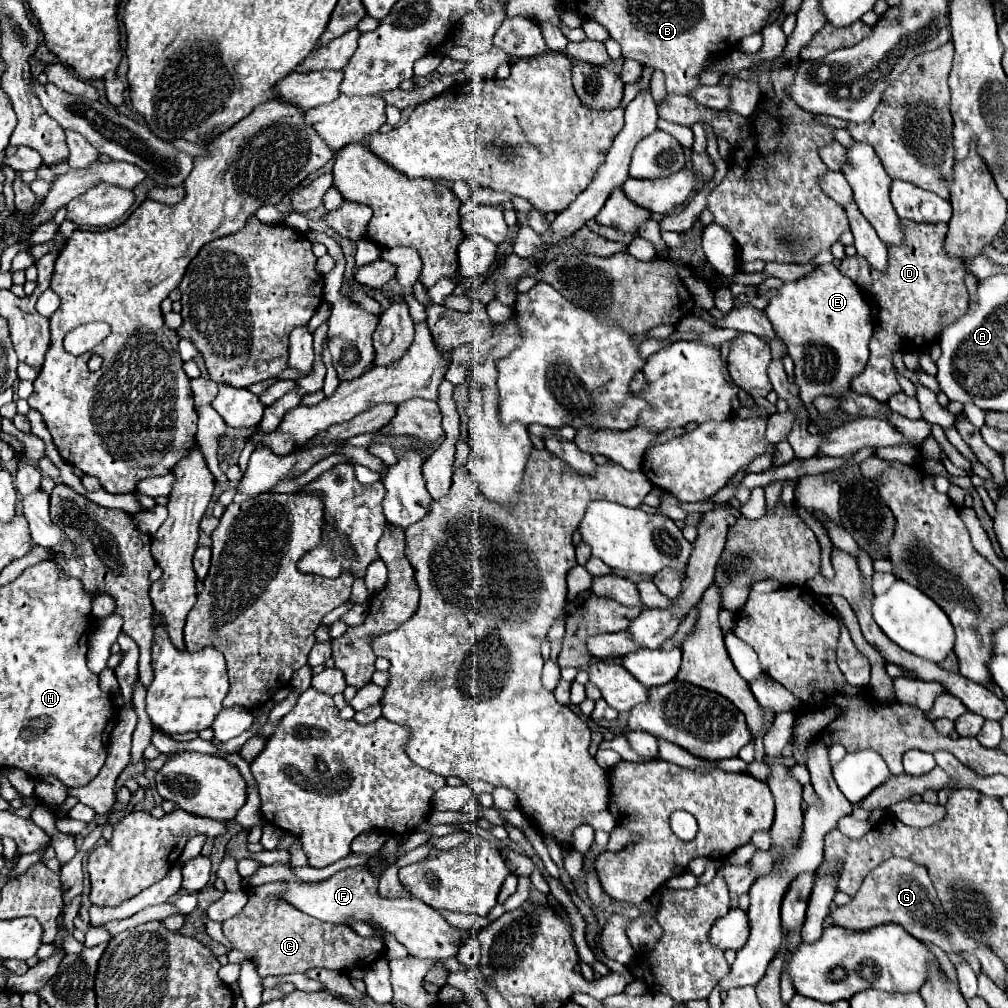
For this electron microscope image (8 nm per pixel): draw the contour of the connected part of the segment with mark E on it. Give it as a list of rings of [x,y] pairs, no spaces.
[[[834,264],[818,266],[802,280],[786,282],[782,288],[778,288],[778,296],[774,296],[766,306],[766,314],[774,332],[786,344],[788,354],[794,360],[794,382],[798,384],[798,396],[806,406],[810,406],[816,396],[838,396],[840,392],[848,390],[850,380],[864,370],[868,362],[868,342],[874,330],[870,308],[858,286],[848,276],[840,274]]]

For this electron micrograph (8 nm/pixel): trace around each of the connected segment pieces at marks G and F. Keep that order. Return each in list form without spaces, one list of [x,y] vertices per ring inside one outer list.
[[[890,858],[882,862],[878,868],[874,868],[864,880],[856,896],[846,904],[832,910],[832,920],[836,926],[848,928],[848,930],[868,930],[872,926],[880,924],[900,924],[908,934],[918,938],[920,942],[932,942],[940,946],[944,952],[960,952],[968,950],[978,956],[982,970],[990,976],[992,982],[996,982],[1002,990],[1006,990],[1006,968],[1004,962],[984,944],[964,936],[960,928],[944,916],[944,910],[940,906],[940,900],[936,896],[936,890],[928,878],[928,872],[924,866],[904,860],[904,858]]]
[[[358,866],[358,868],[348,868],[338,874],[334,874],[330,880],[324,882],[314,882],[314,884],[294,884],[286,882],[288,892],[286,900],[298,908],[304,914],[310,914],[318,920],[334,922],[334,924],[346,924],[348,918],[358,918],[358,920],[374,920],[380,926],[384,926],[388,932],[392,932],[400,944],[408,948],[412,956],[420,958],[434,958],[434,960],[444,960],[450,956],[456,956],[460,950],[460,944],[470,936],[466,930],[450,926],[440,912],[428,908],[420,900],[412,898],[396,898],[396,900],[386,900],[380,898],[378,894],[378,878],[374,878],[368,870],[368,866]]]

